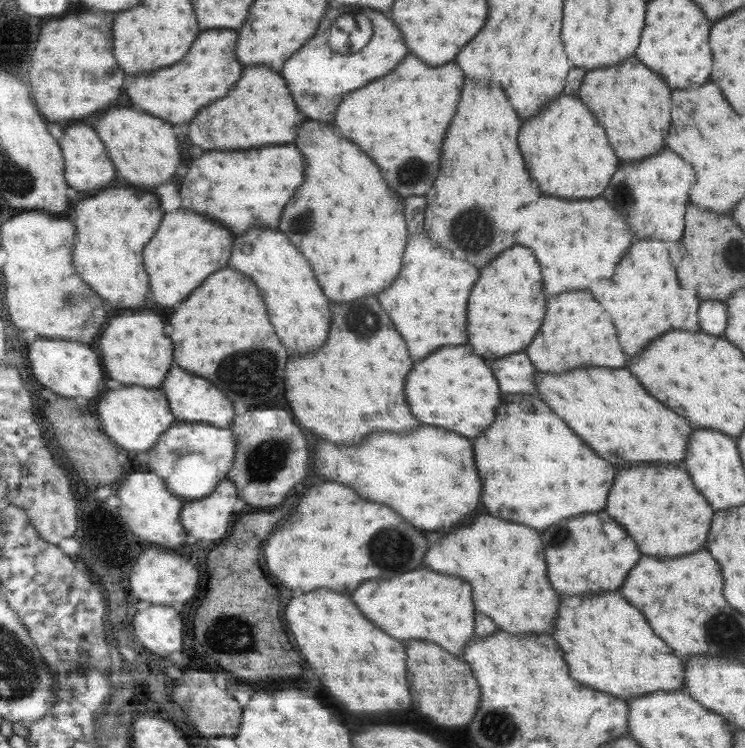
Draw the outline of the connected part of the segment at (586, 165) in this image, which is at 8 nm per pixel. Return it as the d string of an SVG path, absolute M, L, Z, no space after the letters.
M564 94L542 107L536 118L526 120L522 134L518 134L518 142L522 142L522 154L526 154L526 162L530 162L530 174L538 178L542 192L558 198L600 196L612 174L622 166L622 160L612 150L594 114L578 98Z

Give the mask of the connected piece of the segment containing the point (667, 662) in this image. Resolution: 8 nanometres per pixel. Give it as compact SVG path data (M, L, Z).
M618 592L562 596L562 606L558 608L558 622L552 634L558 638L558 646L566 650L566 662L570 662L570 670L574 670L574 678L578 678L578 682L586 682L586 686L594 686L596 690L606 690L606 694L618 694L618 698L626 698L626 702L654 690L686 690L685 664L672 656L674 650L652 632L642 612L630 606Z

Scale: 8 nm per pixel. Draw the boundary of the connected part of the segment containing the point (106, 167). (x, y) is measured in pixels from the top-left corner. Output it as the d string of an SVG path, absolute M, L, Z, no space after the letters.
M78 124L64 130L60 138L66 150L66 178L74 190L108 188L116 178L116 170L106 154L106 148L94 128Z

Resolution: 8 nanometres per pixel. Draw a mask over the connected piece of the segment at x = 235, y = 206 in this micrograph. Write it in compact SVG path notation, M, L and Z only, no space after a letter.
M268 146L242 152L210 150L188 162L188 172L180 184L182 208L202 216L216 216L234 234L242 234L252 226L278 228L282 208L302 182L304 158L292 146Z

